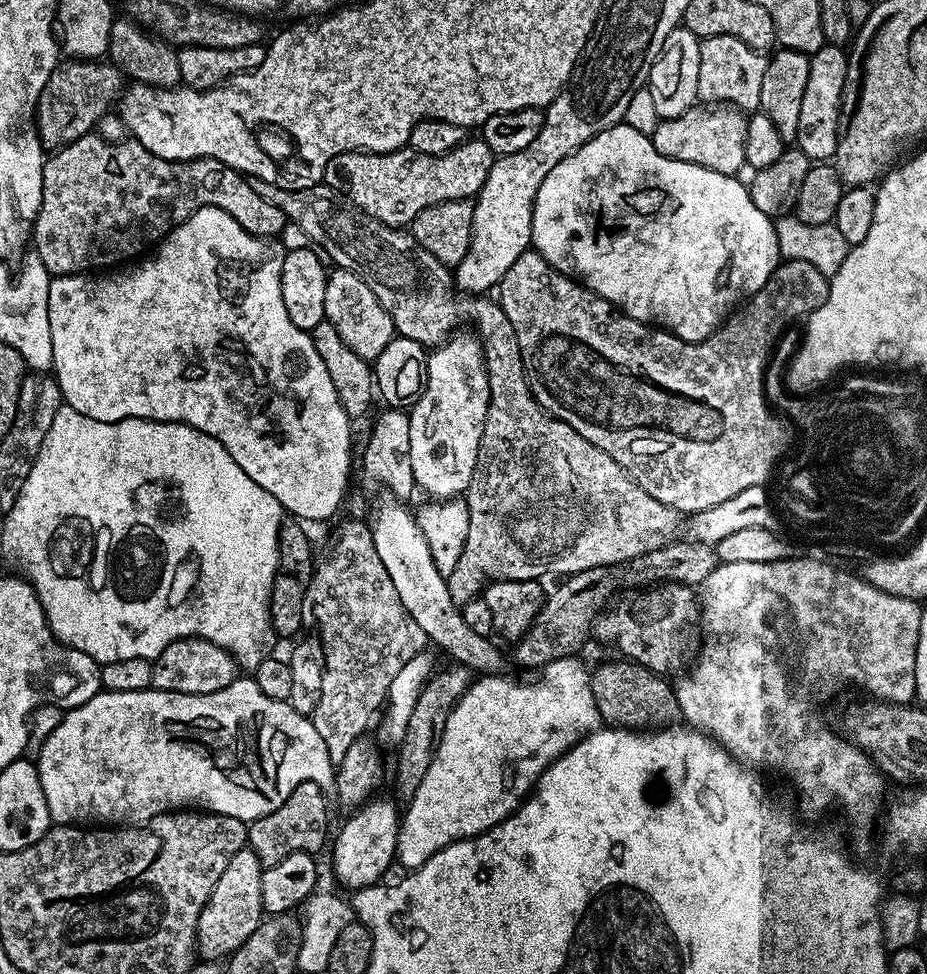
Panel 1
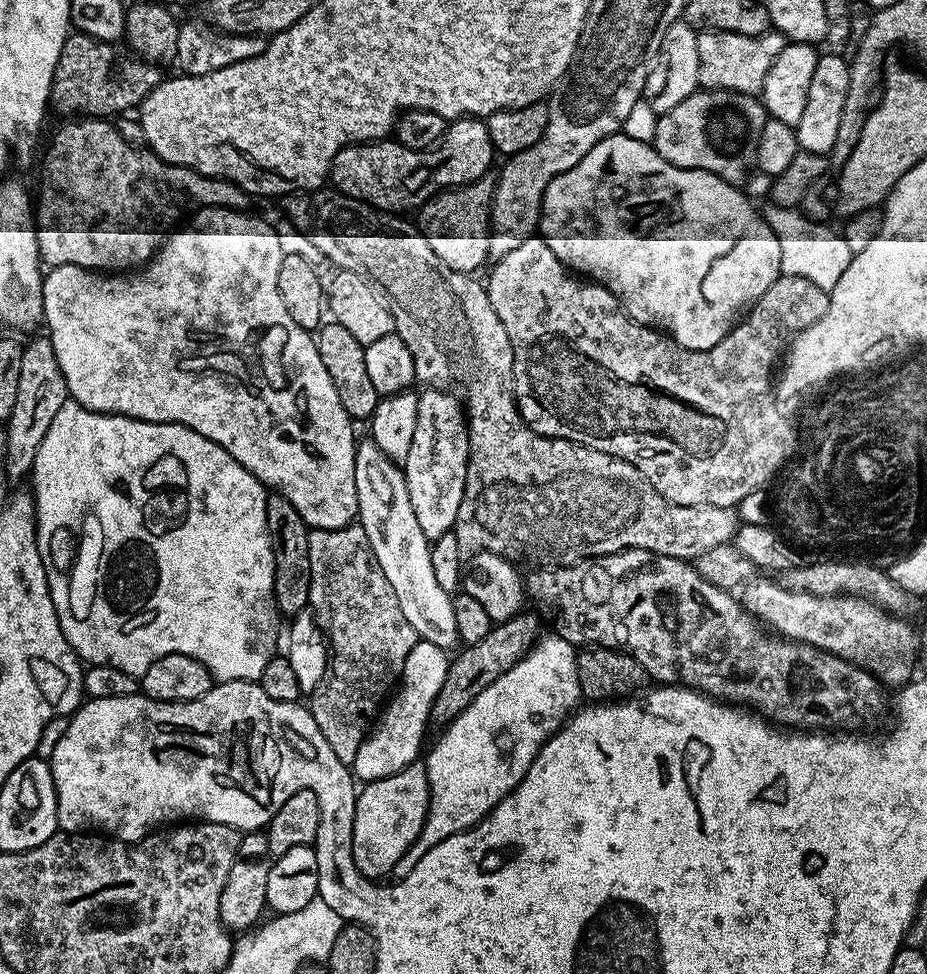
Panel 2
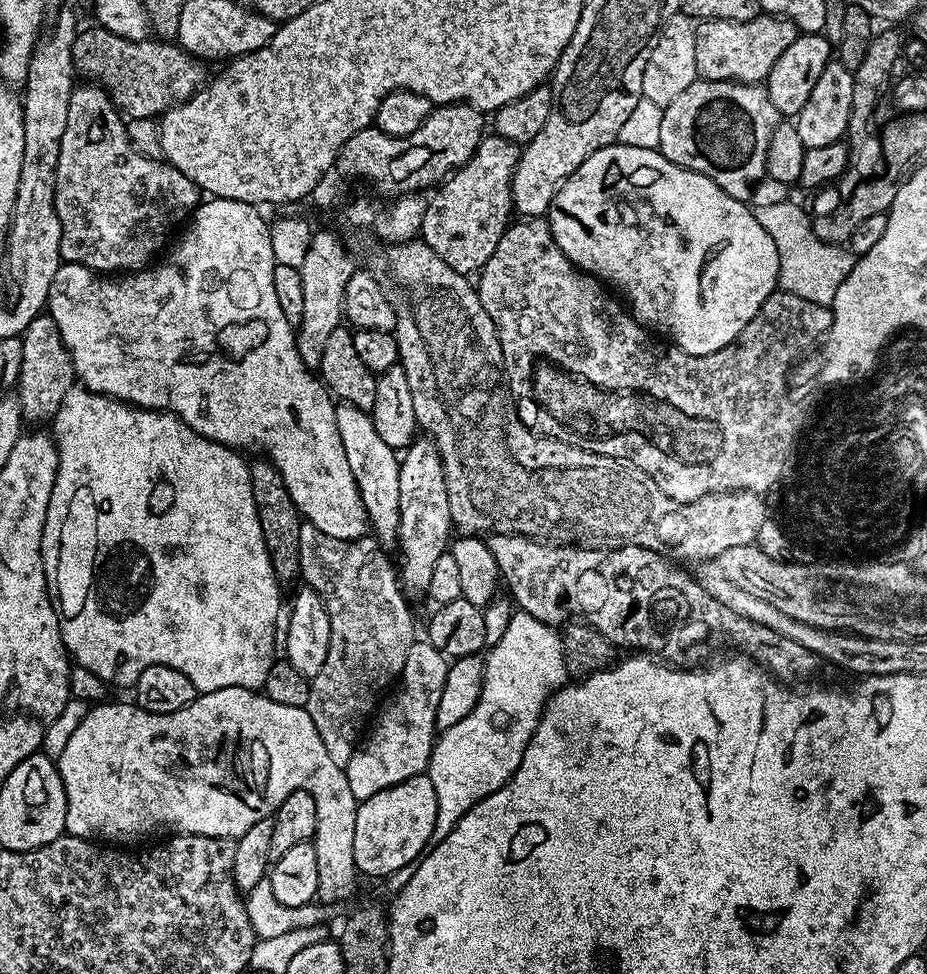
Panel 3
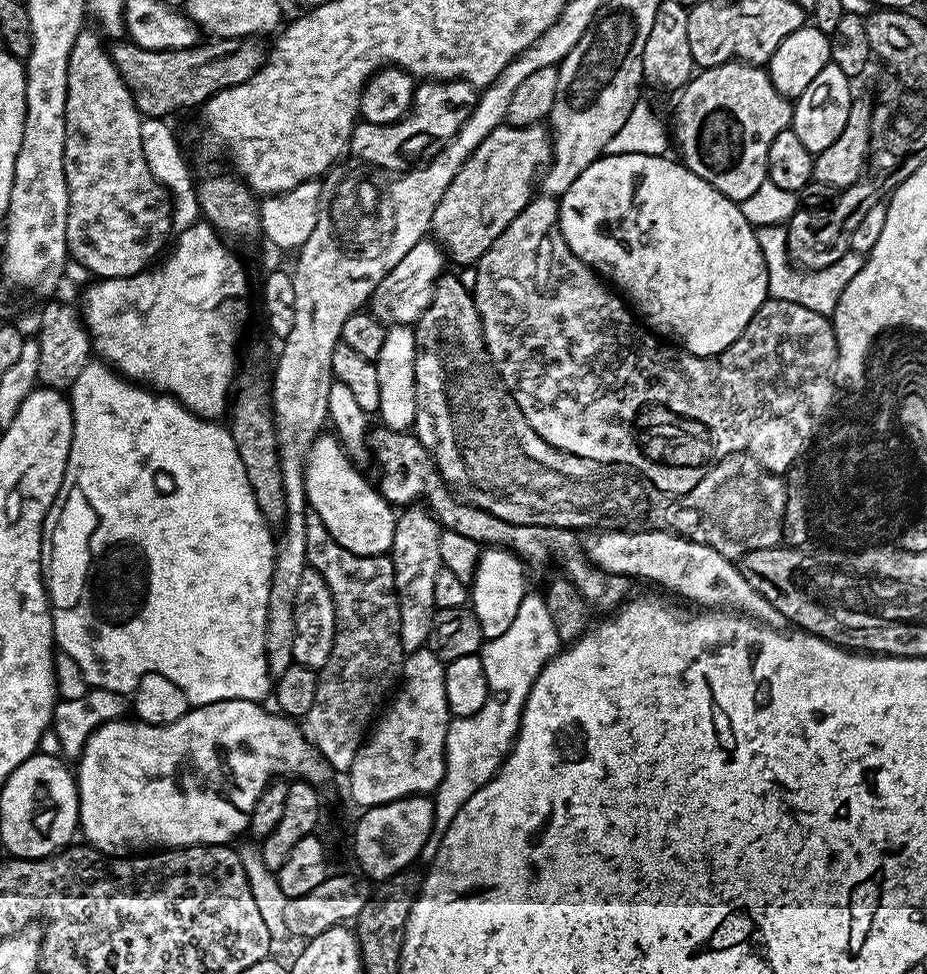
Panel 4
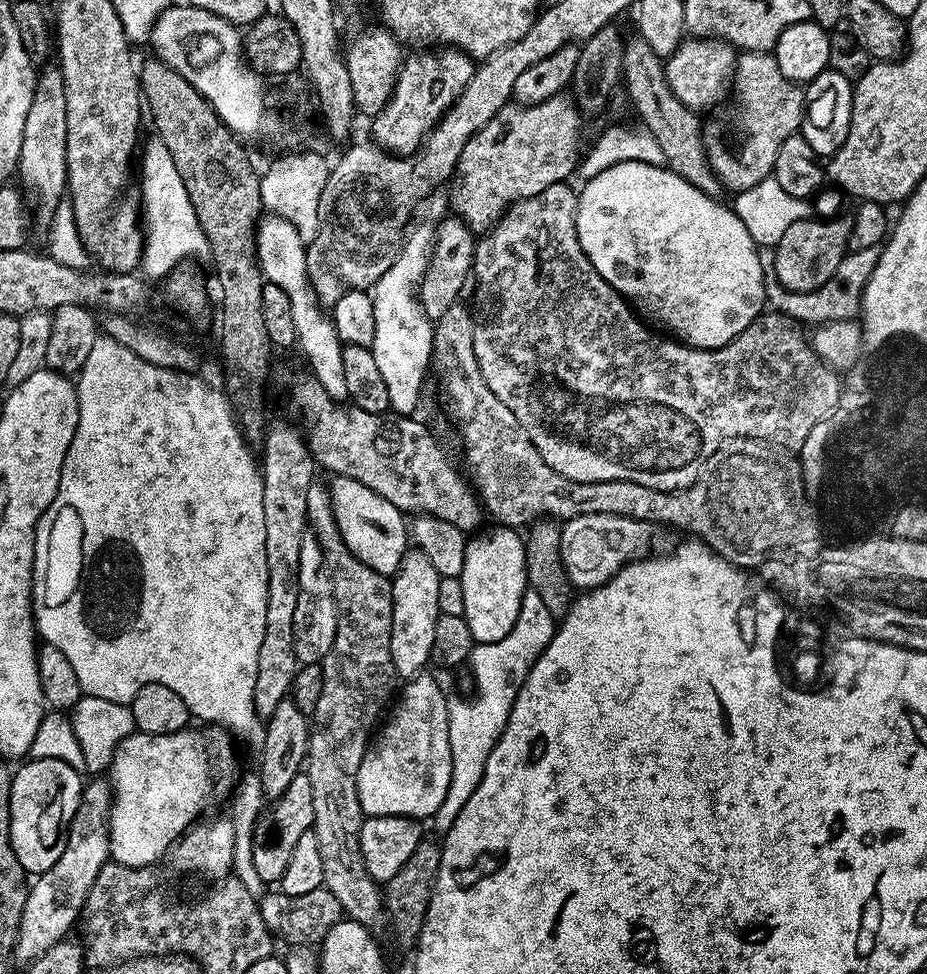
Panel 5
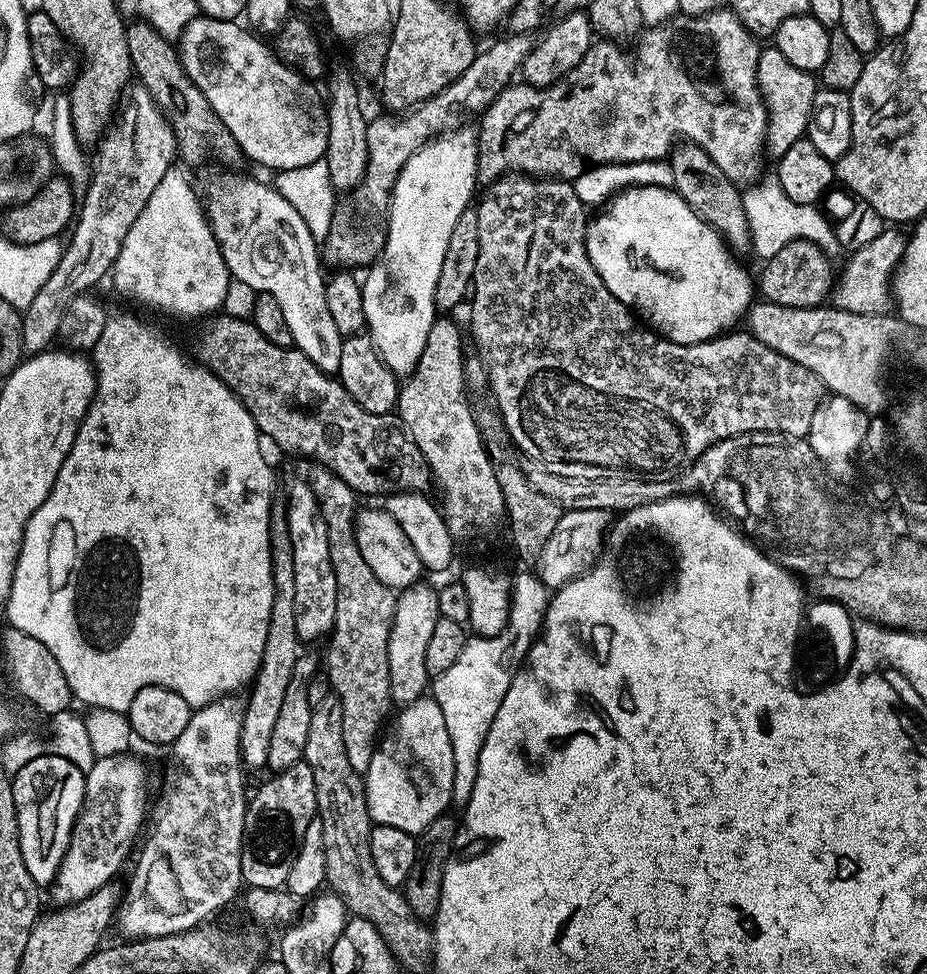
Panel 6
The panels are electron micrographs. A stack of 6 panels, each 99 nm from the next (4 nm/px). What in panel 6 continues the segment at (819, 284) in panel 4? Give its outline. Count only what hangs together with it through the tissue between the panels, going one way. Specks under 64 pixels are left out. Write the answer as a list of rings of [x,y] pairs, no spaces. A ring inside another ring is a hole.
[[[885,226],[882,234],[878,234],[878,238],[874,238],[874,242],[862,246],[862,250],[851,253],[847,257],[848,265],[844,269],[839,269],[838,279],[835,281],[834,287],[830,293],[831,307],[841,308],[842,310],[850,310],[854,314],[884,314],[890,308],[890,289],[892,286],[892,278],[896,274],[896,267],[900,265],[900,259],[904,257],[904,245],[906,236],[899,227]]]

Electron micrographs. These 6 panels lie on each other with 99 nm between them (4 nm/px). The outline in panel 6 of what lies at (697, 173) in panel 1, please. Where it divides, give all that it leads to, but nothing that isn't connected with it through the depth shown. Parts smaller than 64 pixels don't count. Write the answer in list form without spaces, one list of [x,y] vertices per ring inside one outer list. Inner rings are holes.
[[[653,182],[651,184],[625,187],[623,190],[615,193],[599,209],[601,212],[597,216],[593,215],[589,219],[584,234],[584,245],[588,251],[588,257],[594,266],[594,270],[598,270],[598,278],[602,278],[602,282],[606,282],[606,290],[610,290],[610,294],[614,294],[614,298],[622,301],[633,313],[643,317],[665,340],[673,340],[679,344],[697,344],[703,340],[713,340],[714,337],[735,329],[739,325],[736,323],[739,320],[741,323],[745,319],[748,309],[754,303],[754,295],[752,296],[752,290],[754,294],[754,276],[751,276],[732,257],[731,250],[724,245],[726,243],[725,237],[717,229],[713,228],[711,224],[706,223],[671,187],[665,186],[665,188],[659,188],[658,184]]]

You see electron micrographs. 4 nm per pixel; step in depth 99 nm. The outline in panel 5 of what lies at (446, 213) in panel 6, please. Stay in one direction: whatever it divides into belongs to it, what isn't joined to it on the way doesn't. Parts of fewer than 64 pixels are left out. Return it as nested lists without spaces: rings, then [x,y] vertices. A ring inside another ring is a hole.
[[[420,224],[415,228],[416,225],[405,235],[404,242],[400,245],[400,253],[396,255],[396,261],[392,263],[390,270],[386,270],[386,274],[382,274],[382,278],[378,278],[378,282],[370,292],[374,302],[374,342],[371,346],[374,362],[378,366],[378,371],[382,373],[382,382],[386,382],[389,409],[402,416],[412,416],[415,408],[419,406],[420,391],[424,388],[424,379],[430,376],[432,362],[434,324],[424,312],[418,289],[421,280],[428,273],[428,260],[432,256],[434,243],[434,228],[428,224]]]

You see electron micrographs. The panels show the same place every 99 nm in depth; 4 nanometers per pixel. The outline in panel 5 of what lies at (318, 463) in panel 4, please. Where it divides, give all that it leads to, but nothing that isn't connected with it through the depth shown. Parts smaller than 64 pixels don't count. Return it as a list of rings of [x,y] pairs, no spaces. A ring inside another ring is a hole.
[[[332,476],[330,491],[334,518],[348,549],[366,566],[370,566],[370,570],[389,578],[395,576],[404,553],[410,548],[410,528],[405,513],[386,502],[382,494],[374,494],[370,486],[362,486],[362,482],[354,478]]]

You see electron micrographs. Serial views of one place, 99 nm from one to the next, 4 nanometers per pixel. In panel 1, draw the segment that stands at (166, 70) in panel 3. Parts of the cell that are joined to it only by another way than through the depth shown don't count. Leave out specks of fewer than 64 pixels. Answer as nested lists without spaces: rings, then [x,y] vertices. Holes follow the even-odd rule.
[[[68,58],[57,63],[50,78],[46,78],[46,86],[42,86],[42,94],[36,103],[36,132],[40,135],[41,146],[45,150],[59,150],[70,146],[78,138],[89,135],[96,123],[113,107],[125,84],[126,80],[120,69],[111,62]]]

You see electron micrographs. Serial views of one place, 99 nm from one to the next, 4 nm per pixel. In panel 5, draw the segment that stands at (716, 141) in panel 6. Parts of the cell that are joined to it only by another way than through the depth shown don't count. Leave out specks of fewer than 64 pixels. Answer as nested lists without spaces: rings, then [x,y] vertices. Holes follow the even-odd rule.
[[[685,38],[680,41],[673,56],[667,57],[664,73],[668,76],[670,90],[686,107],[697,114],[704,114],[720,100],[724,91],[729,91],[730,81],[736,71],[738,52],[731,44],[715,38]],[[561,94],[538,104],[510,102],[466,142],[451,185],[451,211],[472,233],[486,234],[511,204],[542,194],[546,186],[563,184],[575,173],[582,156],[582,112],[569,96]]]

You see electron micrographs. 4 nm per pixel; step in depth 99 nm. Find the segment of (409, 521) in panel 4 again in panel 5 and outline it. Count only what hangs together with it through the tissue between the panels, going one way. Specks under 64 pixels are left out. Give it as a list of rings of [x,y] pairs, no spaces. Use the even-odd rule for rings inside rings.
[[[418,550],[404,553],[392,581],[392,629],[390,630],[390,658],[396,667],[396,675],[409,678],[429,667],[434,646],[434,626],[441,616],[438,606],[438,570],[430,566],[430,558]]]

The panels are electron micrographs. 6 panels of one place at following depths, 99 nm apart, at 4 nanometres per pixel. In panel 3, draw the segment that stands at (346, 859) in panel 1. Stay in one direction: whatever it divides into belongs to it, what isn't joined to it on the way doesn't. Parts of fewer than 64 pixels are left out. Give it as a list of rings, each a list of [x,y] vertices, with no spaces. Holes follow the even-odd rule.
[[[425,774],[406,778],[404,784],[378,790],[370,798],[359,801],[356,805],[356,821],[352,823],[352,863],[357,873],[383,878],[402,870],[407,864],[415,865],[426,849],[433,843],[434,822],[438,818],[438,794],[434,794],[434,782]]]

